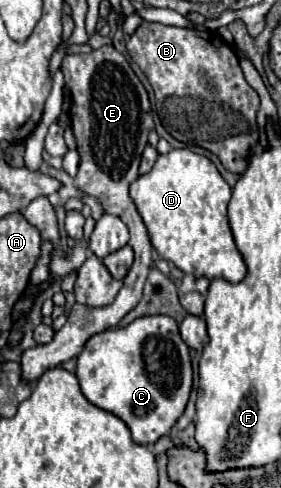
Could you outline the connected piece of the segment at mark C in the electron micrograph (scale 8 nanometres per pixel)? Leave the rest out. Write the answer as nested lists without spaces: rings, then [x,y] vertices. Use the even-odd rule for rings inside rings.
[[[142,316],[124,328],[110,328],[94,334],[78,356],[76,376],[80,380],[82,394],[94,406],[122,418],[132,432],[132,440],[148,446],[154,444],[160,436],[168,434],[174,422],[182,416],[192,390],[192,360],[188,346],[180,338],[176,320],[170,316]]]

